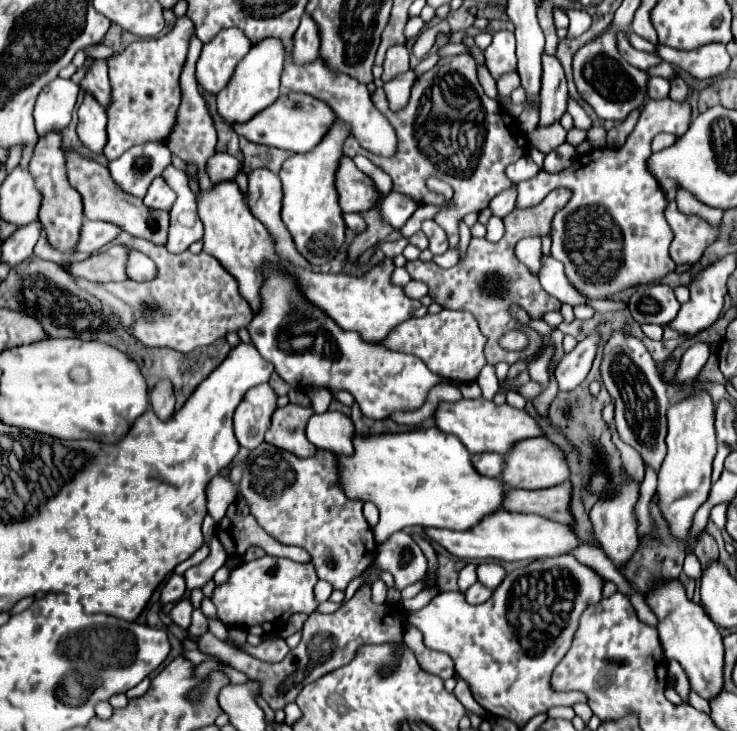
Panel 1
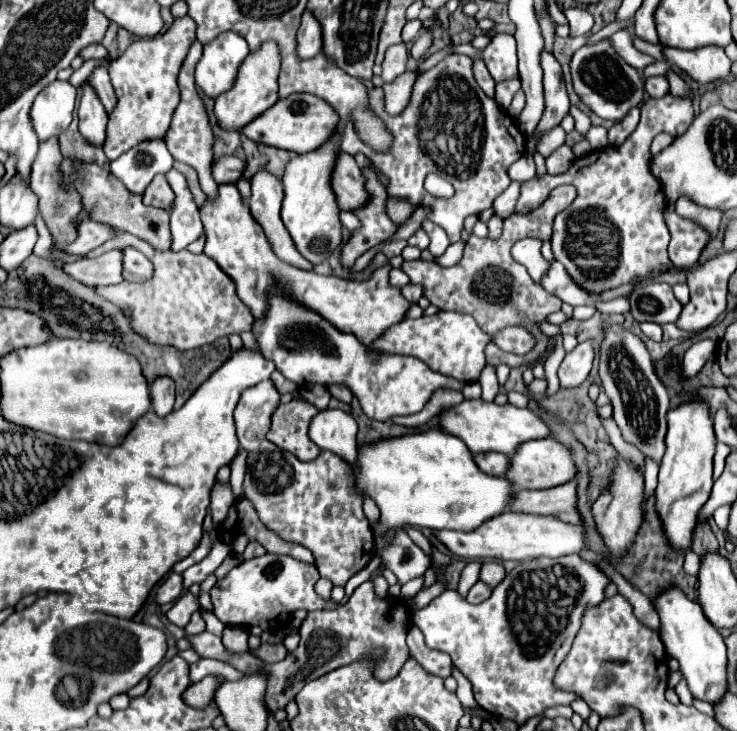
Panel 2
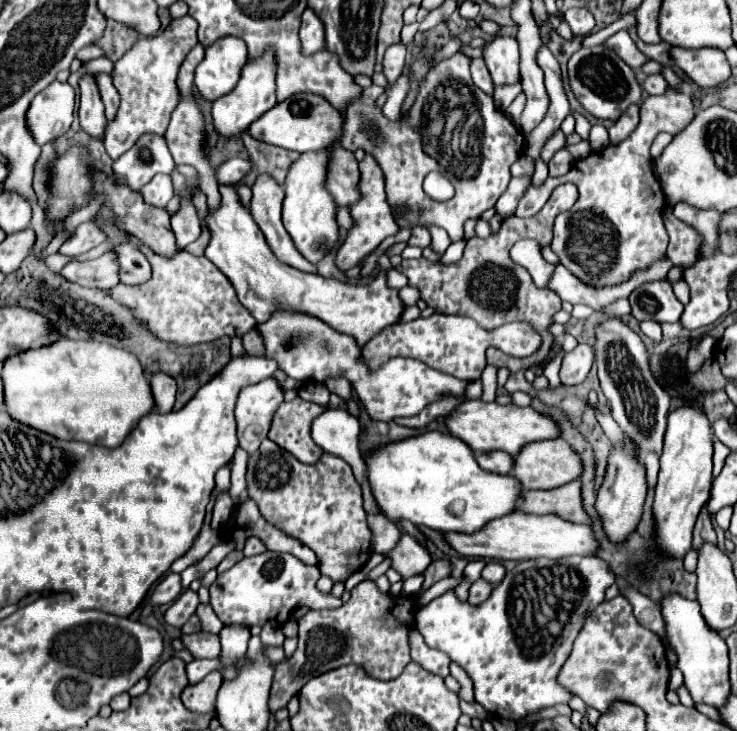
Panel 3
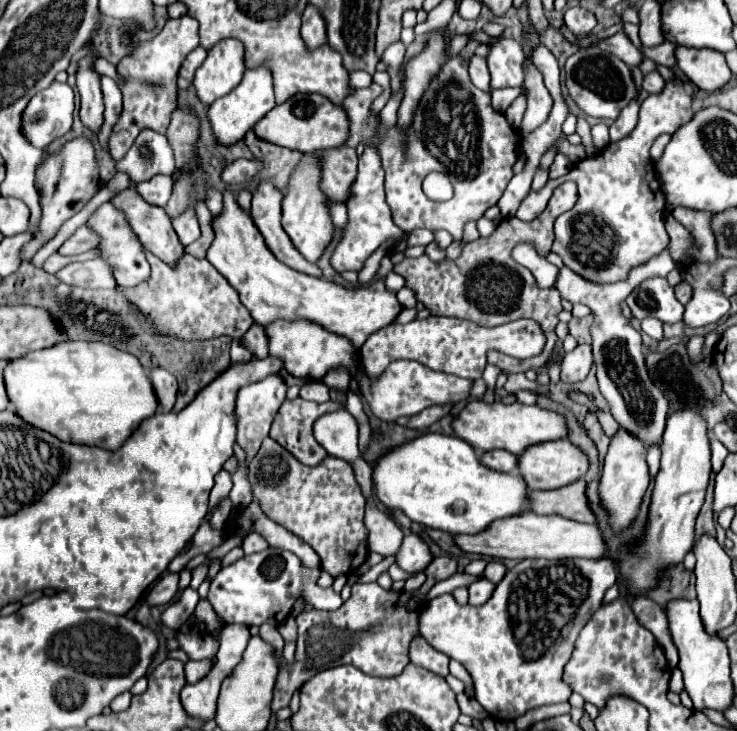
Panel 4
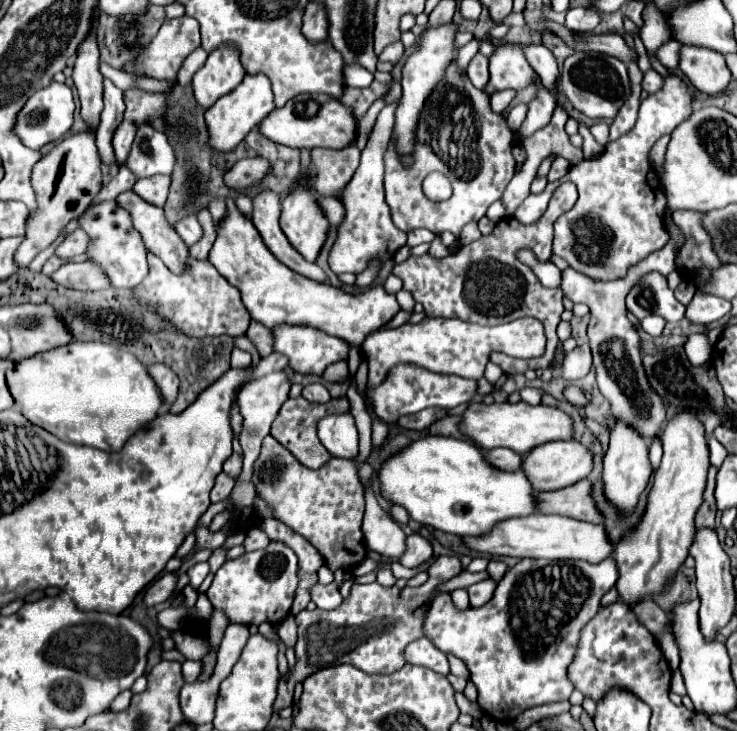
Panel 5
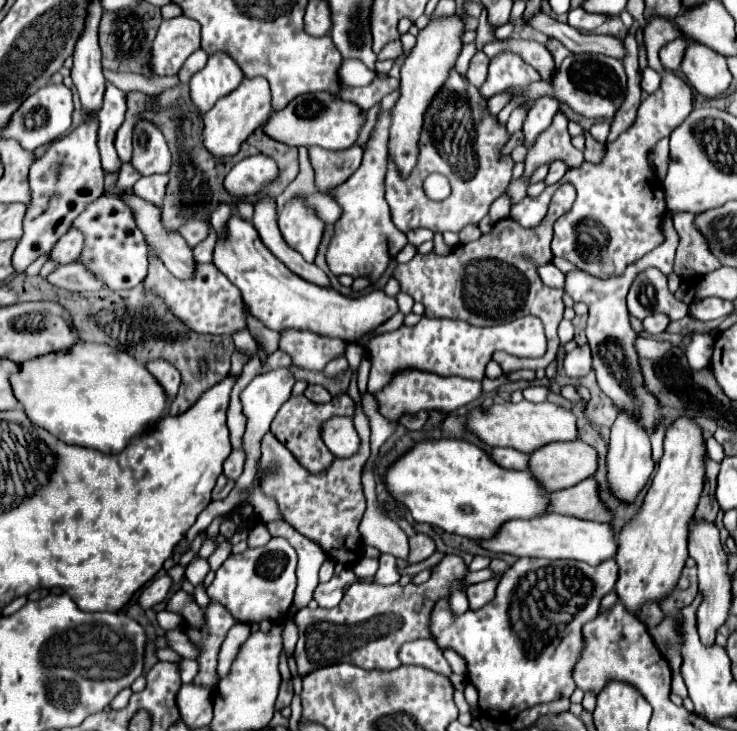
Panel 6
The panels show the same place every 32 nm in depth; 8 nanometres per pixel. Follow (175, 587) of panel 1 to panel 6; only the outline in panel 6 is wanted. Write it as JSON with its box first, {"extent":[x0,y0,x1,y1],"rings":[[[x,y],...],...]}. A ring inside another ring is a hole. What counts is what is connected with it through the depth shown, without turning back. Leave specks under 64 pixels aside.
{"extent":[138,574,172,610],"rings":[[[168,574],[154,578],[154,580],[142,590],[140,600],[138,600],[140,606],[146,610],[146,608],[152,608],[154,604],[160,604],[162,600],[168,598],[170,588],[172,588],[172,578],[170,578]]]}

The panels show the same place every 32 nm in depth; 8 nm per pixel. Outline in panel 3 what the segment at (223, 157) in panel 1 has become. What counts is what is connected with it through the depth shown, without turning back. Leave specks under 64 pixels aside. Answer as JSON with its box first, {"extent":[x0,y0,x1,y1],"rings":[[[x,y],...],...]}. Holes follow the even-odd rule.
{"extent":[216,158,250,184],"rings":[[[230,158],[226,162],[222,162],[216,168],[216,180],[218,184],[240,184],[244,180],[244,176],[250,172],[250,162],[244,158]]]}

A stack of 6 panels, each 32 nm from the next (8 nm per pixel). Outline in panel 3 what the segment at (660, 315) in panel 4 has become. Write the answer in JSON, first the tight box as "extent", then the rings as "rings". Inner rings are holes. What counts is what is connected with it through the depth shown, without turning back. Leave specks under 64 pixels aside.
{"extent":[630,280,684,322],"rings":[[[666,280],[644,282],[630,294],[632,316],[642,320],[656,320],[656,322],[678,322],[682,316],[684,306],[676,300],[672,286]]]}

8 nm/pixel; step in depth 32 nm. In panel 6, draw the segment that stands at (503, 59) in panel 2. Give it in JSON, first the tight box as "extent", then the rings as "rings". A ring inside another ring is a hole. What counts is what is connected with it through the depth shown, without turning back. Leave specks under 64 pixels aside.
{"extent":[480,52,540,96],"rings":[[[500,52],[490,60],[490,70],[488,70],[488,80],[480,88],[482,96],[494,96],[496,92],[504,92],[510,86],[524,88],[532,82],[540,80],[540,74],[530,68],[518,54],[514,52]]]}

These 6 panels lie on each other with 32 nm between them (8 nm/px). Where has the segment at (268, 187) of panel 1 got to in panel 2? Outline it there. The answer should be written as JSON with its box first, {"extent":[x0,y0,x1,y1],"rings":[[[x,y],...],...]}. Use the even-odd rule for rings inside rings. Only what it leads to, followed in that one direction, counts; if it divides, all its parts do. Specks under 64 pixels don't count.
{"extent":[248,170,312,270],"rings":[[[258,170],[250,180],[250,188],[252,188],[252,196],[248,198],[250,212],[264,228],[276,256],[296,268],[312,270],[312,264],[304,256],[300,256],[288,230],[280,220],[280,206],[284,198],[280,178],[276,178],[266,170]]]}

